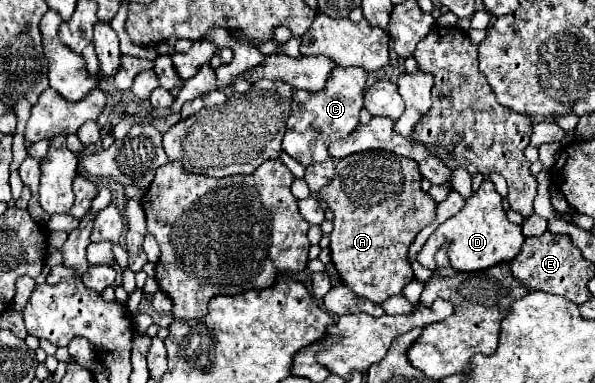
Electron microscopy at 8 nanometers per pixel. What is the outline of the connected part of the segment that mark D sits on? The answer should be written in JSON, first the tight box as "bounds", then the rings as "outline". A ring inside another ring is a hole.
{"bounds":[417,179,525,271],"outline":[[[489,179],[483,181],[483,185],[479,187],[477,193],[473,193],[463,209],[449,217],[445,223],[441,223],[431,237],[427,239],[427,243],[423,245],[423,249],[417,253],[417,261],[427,267],[427,269],[435,269],[435,253],[443,247],[443,243],[447,239],[451,239],[449,245],[449,259],[451,259],[451,267],[455,271],[483,271],[489,269],[493,265],[501,265],[501,263],[511,263],[517,255],[519,249],[525,241],[521,225],[515,225],[507,219],[505,209],[501,205],[501,195],[495,191],[493,183]]]}

